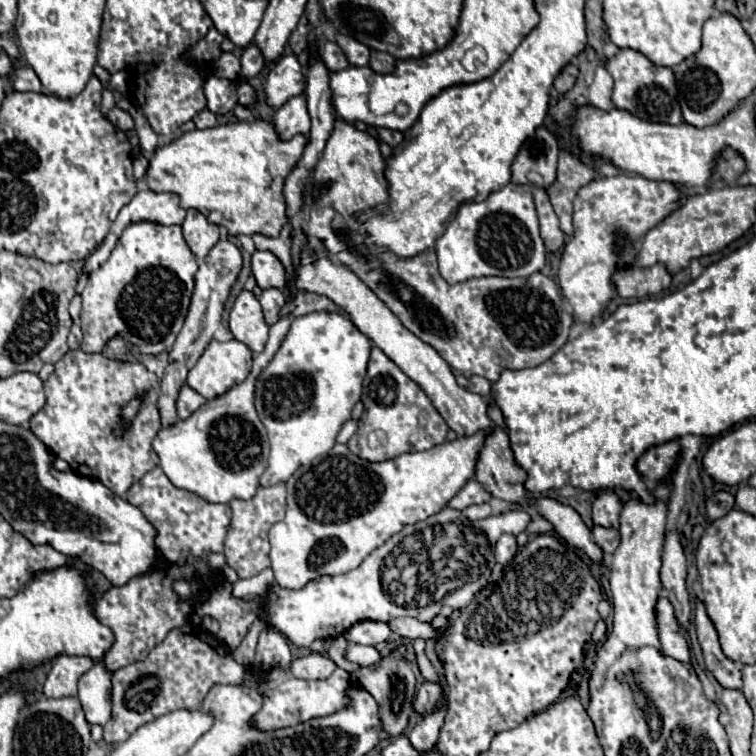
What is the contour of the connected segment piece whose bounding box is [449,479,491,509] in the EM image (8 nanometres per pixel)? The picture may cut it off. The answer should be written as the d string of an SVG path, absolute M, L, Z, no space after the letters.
M471 479L449 503L451 509L465 509L473 503L487 503L491 499L491 495L483 489L483 485L479 485L479 481Z

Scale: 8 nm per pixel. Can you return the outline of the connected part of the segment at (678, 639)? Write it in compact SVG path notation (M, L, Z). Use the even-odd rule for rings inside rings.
M663 595L659 597L659 601L655 605L655 621L657 621L659 641L661 641L661 651L677 661L687 663L691 659L689 645L687 645L683 631L673 615L673 605Z

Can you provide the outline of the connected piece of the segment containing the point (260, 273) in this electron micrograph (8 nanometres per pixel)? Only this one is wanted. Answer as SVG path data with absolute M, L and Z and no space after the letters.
M255 251L251 255L251 271L261 289L285 287L285 267L271 251Z

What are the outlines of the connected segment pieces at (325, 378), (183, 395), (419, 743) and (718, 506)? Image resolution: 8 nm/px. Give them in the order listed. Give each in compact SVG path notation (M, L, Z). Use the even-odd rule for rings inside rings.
M311 313L293 319L285 341L281 343L271 363L259 375L255 389L255 407L259 419L267 429L267 439L271 445L269 465L259 479L263 487L285 483L301 465L309 465L315 457L331 451L341 425L351 417L353 405L361 399L361 383L367 373L369 351L371 351L369 339L345 315Z
M183 385L179 391L179 397L177 397L177 417L187 419L203 403L205 403L205 399L197 391L193 391L189 385Z
M435 713L435 715L425 715L423 719L419 719L419 723L407 733L411 745L417 751L429 751L439 737L439 729L443 725L443 715Z
M717 491L705 501L705 515L715 521L723 517L727 511L731 511L735 505L735 497L729 491Z

